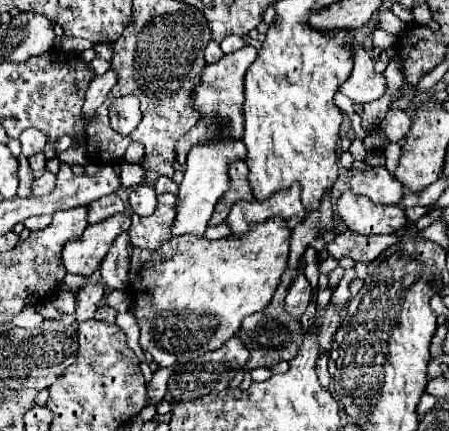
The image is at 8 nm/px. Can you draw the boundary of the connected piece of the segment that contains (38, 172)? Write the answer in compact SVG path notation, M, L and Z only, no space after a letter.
M38 152L30 158L30 168L34 172L34 178L40 178L44 172L46 172L46 158L44 158L44 152Z

